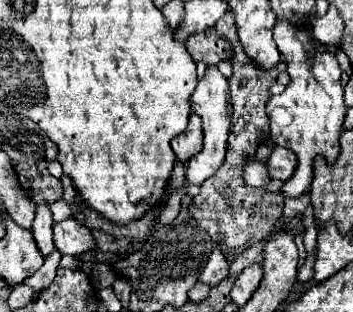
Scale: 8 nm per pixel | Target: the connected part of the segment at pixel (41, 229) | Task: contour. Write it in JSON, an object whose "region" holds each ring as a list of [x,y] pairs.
{"region":[[[37,205],[37,215],[33,221],[33,237],[35,243],[39,247],[39,251],[43,253],[43,257],[47,257],[55,245],[53,245],[53,215],[49,211],[49,205]]]}

